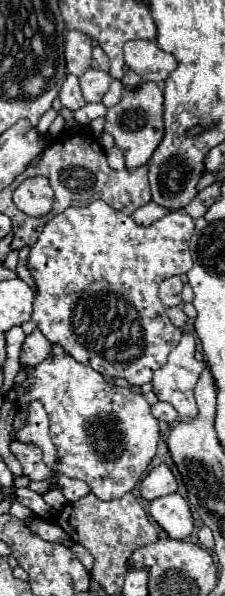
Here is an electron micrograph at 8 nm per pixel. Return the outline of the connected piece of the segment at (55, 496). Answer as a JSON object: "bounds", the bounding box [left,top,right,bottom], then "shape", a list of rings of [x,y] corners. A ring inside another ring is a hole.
{"bounds":[43,489,67,511],"shape":[[[53,489],[53,491],[47,491],[47,493],[43,493],[43,499],[45,499],[45,503],[47,505],[51,505],[55,511],[59,511],[67,501],[65,501],[65,497],[63,497],[63,493],[59,491],[59,489]]]}

